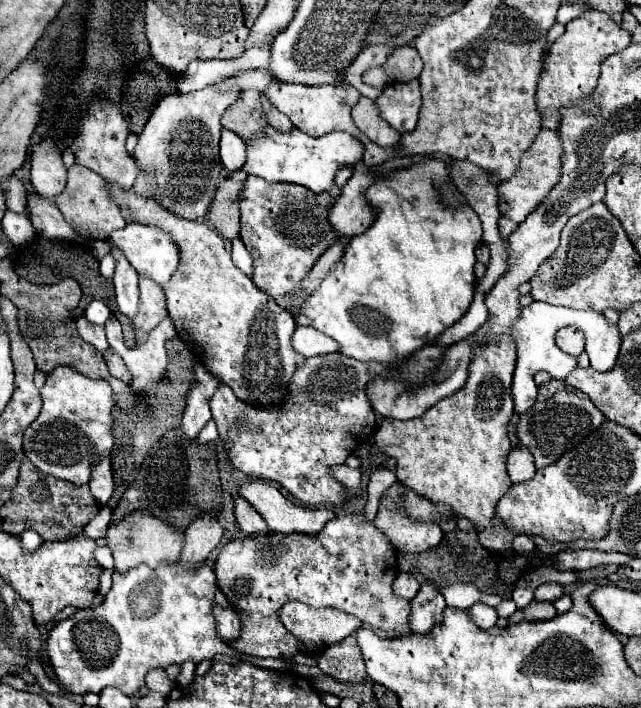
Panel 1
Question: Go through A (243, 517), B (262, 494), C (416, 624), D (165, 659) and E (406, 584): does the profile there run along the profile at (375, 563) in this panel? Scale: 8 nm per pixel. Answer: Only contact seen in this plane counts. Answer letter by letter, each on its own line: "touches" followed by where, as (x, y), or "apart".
A: touches (255, 535)
B: touches (303, 535)
C: touches (408, 616)
D: touches (255, 656)
E: touches (394, 590)

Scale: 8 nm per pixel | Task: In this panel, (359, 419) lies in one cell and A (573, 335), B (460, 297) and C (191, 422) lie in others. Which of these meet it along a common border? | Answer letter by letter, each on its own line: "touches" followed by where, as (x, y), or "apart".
A: apart
B: touches (352, 359)
C: touches (210, 400)

